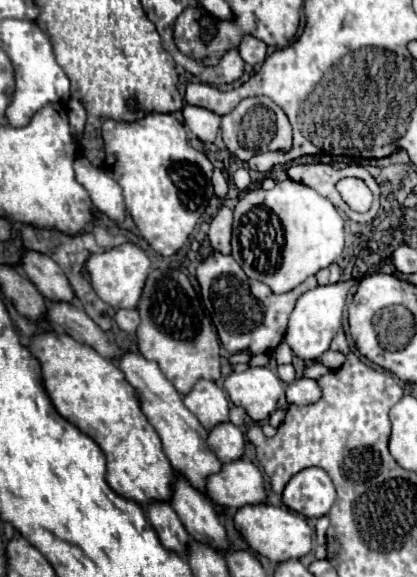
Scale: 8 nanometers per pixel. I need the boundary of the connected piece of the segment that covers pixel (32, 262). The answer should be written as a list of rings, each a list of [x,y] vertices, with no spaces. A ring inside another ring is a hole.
[[[28,252],[22,260],[22,270],[34,282],[38,292],[50,302],[72,302],[74,290],[66,278],[66,274],[58,268],[58,264],[44,254]]]

